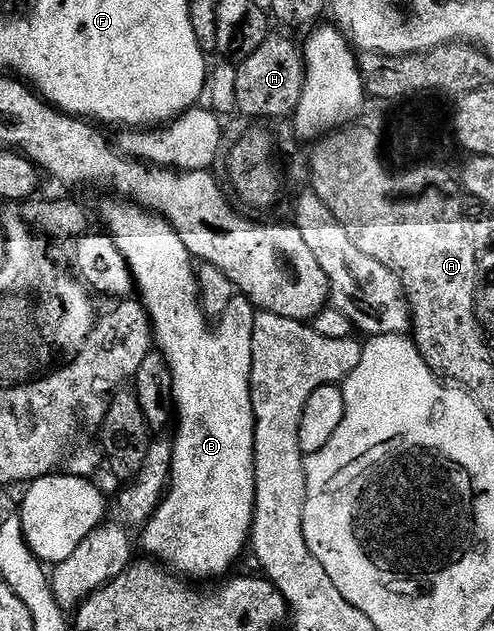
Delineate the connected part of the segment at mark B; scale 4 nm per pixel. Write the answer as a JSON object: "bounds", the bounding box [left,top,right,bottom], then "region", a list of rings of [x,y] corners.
{"bounds":[101,200,255,580],"region":[[[116,200],[117,202],[105,202],[101,206],[101,218],[105,221],[104,229],[107,231],[110,238],[113,239],[113,243],[119,248],[119,252],[123,252],[123,256],[127,260],[127,264],[131,268],[131,272],[133,273],[133,281],[135,283],[136,293],[139,295],[140,301],[143,303],[145,310],[150,316],[151,325],[153,328],[153,336],[155,339],[156,349],[164,356],[167,360],[167,364],[171,368],[171,380],[173,381],[173,404],[175,407],[175,426],[177,422],[177,435],[171,438],[173,444],[173,473],[169,480],[169,485],[167,487],[167,493],[162,497],[161,502],[157,505],[157,510],[149,517],[148,522],[144,523],[143,529],[145,530],[141,534],[141,542],[139,538],[139,546],[146,550],[148,557],[153,560],[160,560],[166,567],[172,568],[178,575],[184,576],[189,580],[197,580],[193,578],[217,578],[216,580],[221,580],[226,577],[230,573],[229,569],[232,568],[233,565],[237,562],[237,557],[240,556],[241,553],[246,553],[247,547],[251,542],[251,531],[253,528],[253,513],[255,512],[255,452],[253,449],[255,448],[255,440],[253,439],[253,433],[255,432],[255,412],[253,411],[253,405],[251,404],[251,364],[253,363],[253,357],[251,356],[251,336],[253,335],[253,325],[255,324],[255,307],[252,302],[249,301],[248,298],[244,296],[238,296],[231,300],[231,308],[227,308],[227,312],[223,312],[223,316],[216,323],[217,326],[212,330],[210,323],[207,321],[205,314],[201,311],[201,296],[197,289],[197,275],[195,273],[195,262],[194,259],[187,252],[187,248],[183,244],[183,240],[179,240],[179,236],[175,231],[171,228],[171,224],[165,221],[164,218],[158,216],[153,212],[146,212],[141,209],[140,206],[136,204],[130,204],[125,200]]]}

